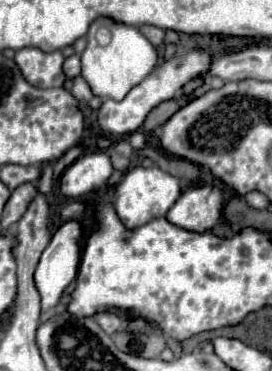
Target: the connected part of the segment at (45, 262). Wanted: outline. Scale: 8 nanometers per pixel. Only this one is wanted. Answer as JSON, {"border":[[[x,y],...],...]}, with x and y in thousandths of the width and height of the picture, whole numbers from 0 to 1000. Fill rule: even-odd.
{"border":[[[283,593],[239,598],[224,615],[210,615],[195,625],[180,663],[151,685],[151,701],[143,701],[136,728],[129,728],[129,771],[151,792],[151,830],[158,836],[210,825],[224,809],[232,776],[276,755],[283,717],[290,717],[290,647],[298,647],[298,636],[305,636],[305,620],[298,620],[298,604]]]}

